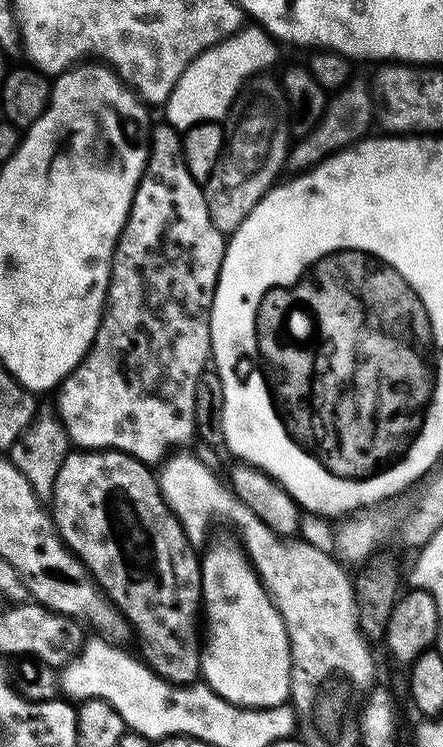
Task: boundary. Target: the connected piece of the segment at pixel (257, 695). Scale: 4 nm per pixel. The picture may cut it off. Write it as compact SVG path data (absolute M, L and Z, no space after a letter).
M216 544L200 560L202 620L208 623L200 676L228 704L257 710L279 708L289 699L292 686L286 626L247 555L233 544Z

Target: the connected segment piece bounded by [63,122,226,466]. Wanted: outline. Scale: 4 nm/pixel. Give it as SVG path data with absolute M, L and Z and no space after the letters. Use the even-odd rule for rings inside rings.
M167 122L161 123L161 128L159 128L160 125L151 133L148 165L142 174L139 186L136 187L136 196L132 200L132 209L126 218L126 226L118 238L116 249L114 250L112 273L108 283L108 300L104 304L104 316L100 319L100 328L96 331L96 340L92 343L92 348L88 351L86 357L86 369L88 368L88 372L92 376L77 375L75 377L78 387L101 388L104 393L101 394L96 408L72 408L69 410L68 416L65 415L63 417L64 428L68 432L68 439L77 449L125 452L149 466L159 465L169 453L188 446L192 438L194 440L197 435L195 387L198 386L199 376L210 364L212 354L210 314L212 313L216 283L220 277L220 267L224 261L224 249L226 247L225 233L216 229L214 222L210 222L210 210L204 197L201 181L192 177L184 161L184 141L181 133L177 129L171 128Z

